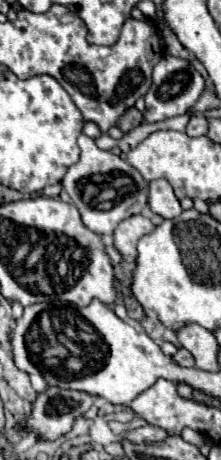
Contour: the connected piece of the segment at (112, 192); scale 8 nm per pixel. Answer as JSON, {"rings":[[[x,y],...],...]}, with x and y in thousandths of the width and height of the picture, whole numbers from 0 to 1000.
{"rings":[[[362,291],[353,317],[362,348],[326,365],[308,365],[281,387],[281,404],[317,422],[317,435],[362,452],[371,483],[434,509],[498,517],[516,496],[561,474],[643,465],[670,452],[670,396],[652,391],[652,383],[633,383],[633,374],[615,374],[615,365],[597,365],[597,357],[579,357],[579,348],[452,326],[389,291]]]}

